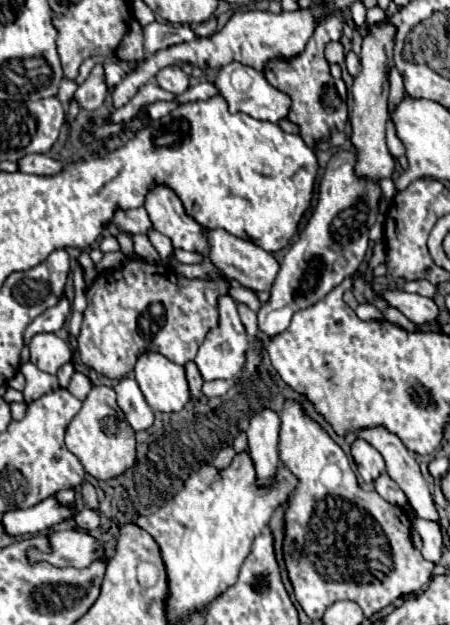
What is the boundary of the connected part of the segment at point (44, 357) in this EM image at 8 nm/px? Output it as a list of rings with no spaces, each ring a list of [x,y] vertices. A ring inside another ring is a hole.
[[[35,334],[31,344],[31,362],[49,374],[57,374],[57,370],[71,360],[71,348],[65,340],[55,334]]]

